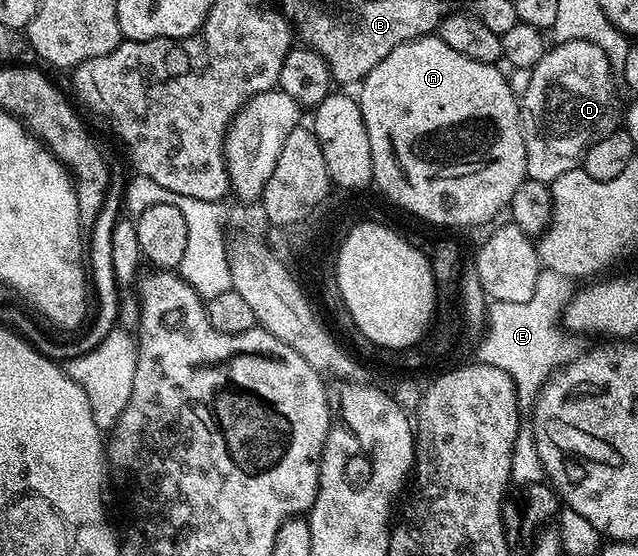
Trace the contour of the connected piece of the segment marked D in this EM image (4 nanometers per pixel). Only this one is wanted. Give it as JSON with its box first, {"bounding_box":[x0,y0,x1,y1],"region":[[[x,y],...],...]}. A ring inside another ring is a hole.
{"bounding_box":[519,40,622,185],"region":[[[571,40],[565,44],[549,47],[544,57],[531,69],[528,85],[524,88],[524,96],[519,97],[520,125],[522,126],[522,142],[526,142],[526,170],[528,179],[551,185],[558,174],[566,174],[566,170],[574,170],[584,163],[586,150],[594,146],[606,134],[617,131],[622,120],[622,112],[616,109],[616,84],[612,81],[611,72],[614,66],[606,58],[606,54],[598,47],[585,40]]]}

